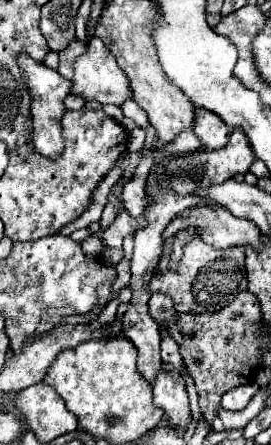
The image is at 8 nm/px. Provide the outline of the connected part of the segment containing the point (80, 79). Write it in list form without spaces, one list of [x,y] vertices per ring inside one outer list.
[[[97,37],[89,39],[89,49],[75,59],[73,69],[75,69],[73,87],[71,87],[73,95],[79,95],[79,97],[83,97],[87,101],[99,101],[101,105],[107,105],[107,103],[109,105],[121,105],[123,101],[133,97],[125,73],[121,71],[121,67],[117,65],[117,61],[109,53],[109,49]]]

